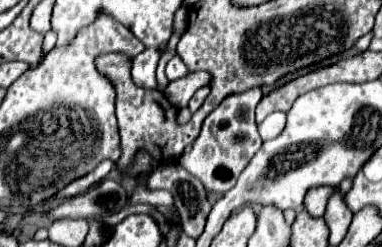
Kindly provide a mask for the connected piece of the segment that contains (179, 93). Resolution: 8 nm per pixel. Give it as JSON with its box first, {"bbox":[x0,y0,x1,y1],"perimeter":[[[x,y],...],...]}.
{"bbox":[165,73,209,109],"perimeter":[[[189,73],[177,81],[171,81],[165,89],[165,97],[169,99],[169,103],[173,103],[177,109],[187,107],[191,95],[209,83],[209,73]]]}

